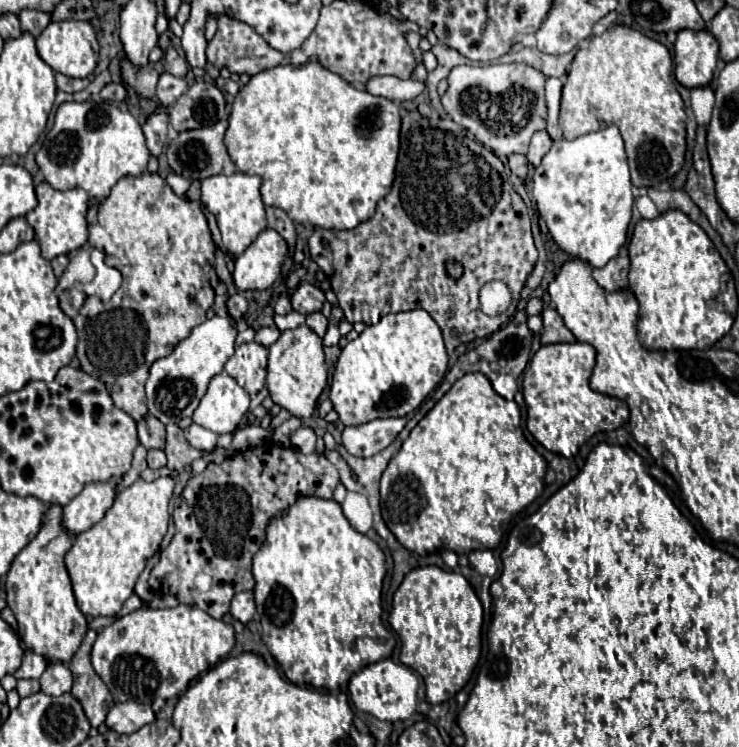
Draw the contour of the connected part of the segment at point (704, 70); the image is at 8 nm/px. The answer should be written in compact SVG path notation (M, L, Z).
M679 30L675 42L675 78L687 86L707 86L719 58L719 42L709 30Z

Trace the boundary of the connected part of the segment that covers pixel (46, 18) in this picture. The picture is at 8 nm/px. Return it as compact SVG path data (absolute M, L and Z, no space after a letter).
M21 10L19 12L19 22L21 22L21 30L27 30L37 38L43 32L43 28L51 22L51 12Z

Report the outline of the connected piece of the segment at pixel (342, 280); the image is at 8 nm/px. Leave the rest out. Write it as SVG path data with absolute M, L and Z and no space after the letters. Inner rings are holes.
M419 110L403 114L401 150L393 188L383 200L379 200L375 216L353 230L315 228L309 238L309 252L327 274L329 284L337 294L337 302L351 324L369 324L371 312L375 310L379 316L387 316L423 308L439 324L447 350L455 350L459 344L485 338L499 330L499 326L513 316L521 288L537 262L527 206L509 182L509 170L505 164L463 126L453 124L449 130L441 130L441 126L431 126ZM445 260L461 260L465 268L461 280L447 280ZM493 280L503 280L513 294L513 304L507 310L507 316L487 316L479 308L479 290L483 284ZM447 310L453 312L451 318L447 316ZM453 330L457 330L459 336L453 336Z

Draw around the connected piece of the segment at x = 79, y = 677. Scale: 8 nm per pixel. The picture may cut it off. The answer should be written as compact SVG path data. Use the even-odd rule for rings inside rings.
M89 630L85 634L79 650L75 652L71 662L67 664L69 670L73 672L73 678L75 678L71 694L75 694L75 698L79 698L79 702L83 702L83 710L85 710L93 728L97 728L105 722L109 708L115 704L105 682L95 674L95 670L89 662L89 652L95 642L95 636L97 636L97 632Z

